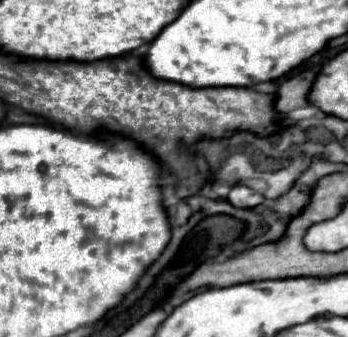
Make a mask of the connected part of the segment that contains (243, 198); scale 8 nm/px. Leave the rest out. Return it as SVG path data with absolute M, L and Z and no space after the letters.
M236 185L228 193L228 201L240 209L254 209L254 207L262 205L264 197L246 185Z

